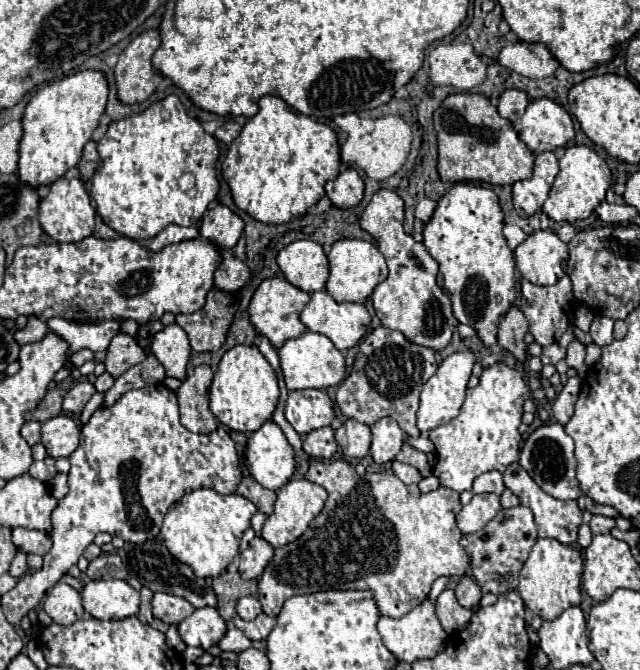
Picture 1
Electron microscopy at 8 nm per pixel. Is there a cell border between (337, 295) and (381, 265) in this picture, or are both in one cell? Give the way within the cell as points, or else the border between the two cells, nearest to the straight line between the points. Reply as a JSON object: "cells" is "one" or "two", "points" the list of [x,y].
{"cells":"one","points":[[349,281],[365,269],[381,264]]}

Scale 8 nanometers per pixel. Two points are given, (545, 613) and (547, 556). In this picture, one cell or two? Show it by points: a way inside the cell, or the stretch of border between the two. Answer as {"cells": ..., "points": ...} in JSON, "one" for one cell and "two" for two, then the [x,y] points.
{"cells":"one","points":[[547,585]]}

